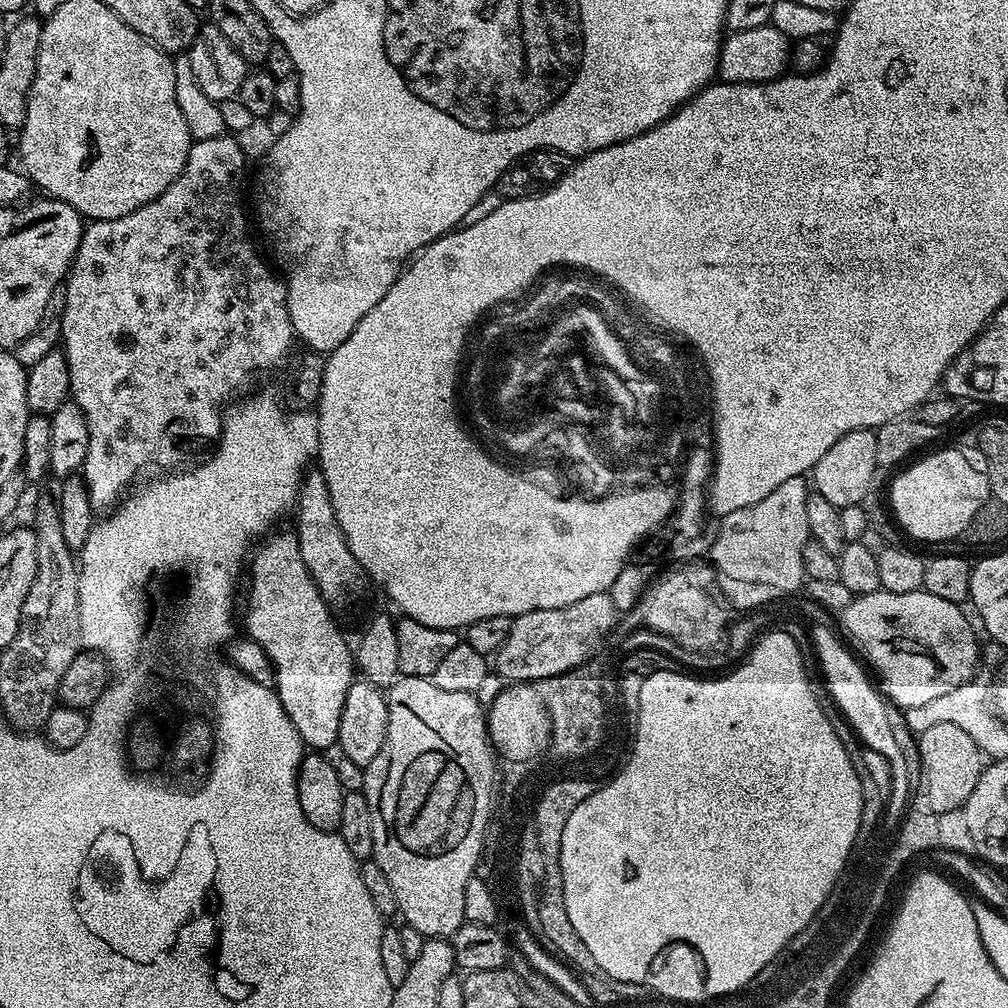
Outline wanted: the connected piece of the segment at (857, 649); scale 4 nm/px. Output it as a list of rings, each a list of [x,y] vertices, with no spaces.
[[[881,590],[865,596],[853,596],[843,612],[839,613],[838,620],[844,627],[842,636],[850,645],[851,651],[873,673],[876,671],[881,676],[878,684],[883,695],[893,705],[896,703],[900,710],[907,710],[923,706],[925,702],[934,702],[934,698],[950,694],[950,690],[968,683],[977,675],[980,644],[976,641],[976,632],[964,610],[959,604],[946,602],[946,598],[934,598],[934,594],[923,590],[910,594],[890,594]]]

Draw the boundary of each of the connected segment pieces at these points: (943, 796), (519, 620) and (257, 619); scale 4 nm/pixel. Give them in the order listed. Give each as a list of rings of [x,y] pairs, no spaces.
[[[938,722],[938,726],[930,726],[930,730],[919,733],[917,740],[920,740],[916,744],[916,752],[920,755],[920,776],[918,772],[914,798],[921,801],[922,806],[936,808],[936,812],[956,808],[956,804],[972,792],[972,784],[976,784],[982,771],[982,754],[974,738],[954,726],[954,722]]]
[[[607,592],[589,594],[586,598],[578,598],[578,602],[570,602],[570,606],[551,608],[550,610],[530,610],[526,614],[515,617],[506,642],[496,651],[494,672],[503,676],[505,681],[541,680],[562,674],[562,670],[571,665],[577,667],[586,661],[589,648],[601,647],[604,635],[616,624],[618,613],[611,596]]]
[[[288,530],[271,536],[259,545],[260,549],[255,549],[256,557],[255,552],[251,557],[252,589],[248,592],[248,605],[244,608],[244,628],[248,631],[245,633],[247,639],[264,648],[275,672],[276,696],[282,702],[290,722],[294,722],[294,730],[298,730],[301,740],[312,750],[335,749],[338,724],[342,722],[342,706],[346,706],[346,690],[350,690],[354,679],[354,652],[350,644],[344,641],[332,617],[335,616],[333,609],[322,598],[310,570],[306,568],[306,562],[302,560],[295,531]]]

